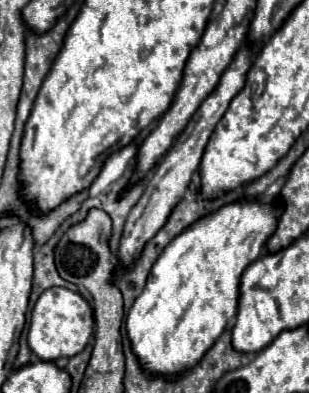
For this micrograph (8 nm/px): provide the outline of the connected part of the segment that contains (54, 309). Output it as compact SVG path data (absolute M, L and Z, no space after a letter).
M51 287L41 293L31 313L29 347L41 361L57 361L61 357L73 357L85 349L95 331L93 309L85 297L67 287Z

